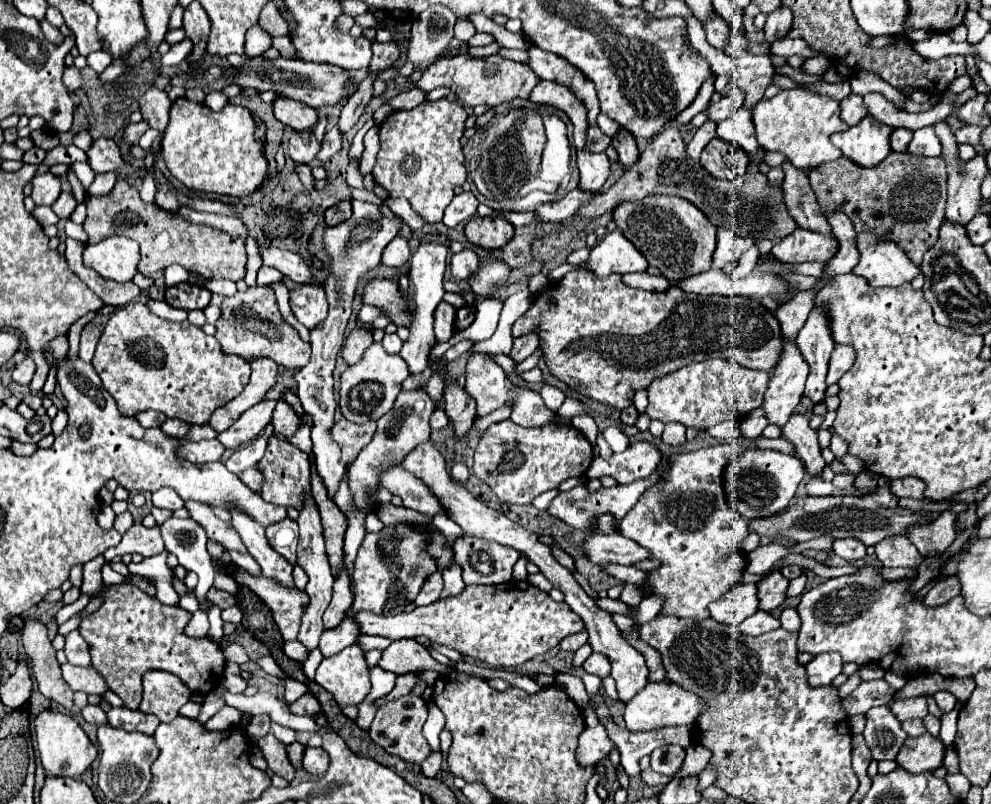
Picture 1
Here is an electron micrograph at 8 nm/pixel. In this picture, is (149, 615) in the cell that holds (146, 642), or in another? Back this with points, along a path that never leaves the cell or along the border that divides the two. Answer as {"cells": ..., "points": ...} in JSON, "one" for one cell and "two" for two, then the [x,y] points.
{"cells":"one","points":[[143,628]]}

